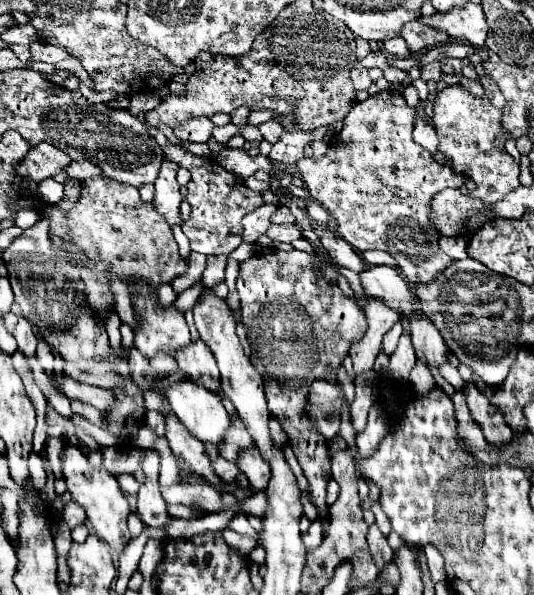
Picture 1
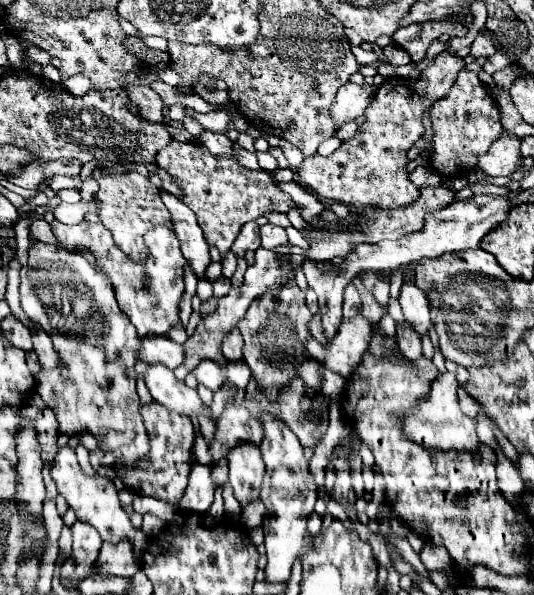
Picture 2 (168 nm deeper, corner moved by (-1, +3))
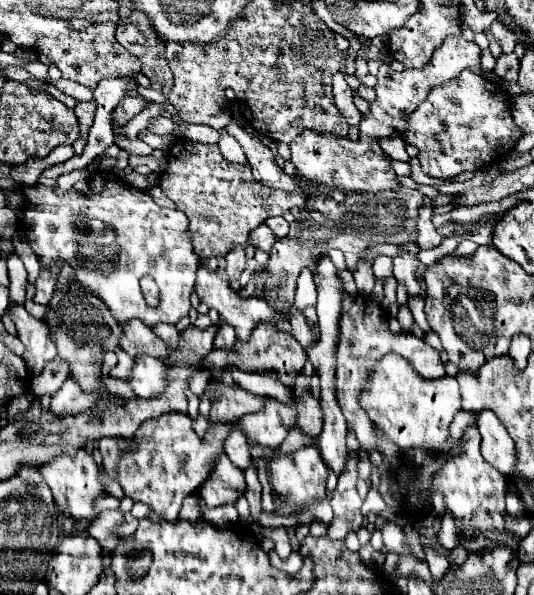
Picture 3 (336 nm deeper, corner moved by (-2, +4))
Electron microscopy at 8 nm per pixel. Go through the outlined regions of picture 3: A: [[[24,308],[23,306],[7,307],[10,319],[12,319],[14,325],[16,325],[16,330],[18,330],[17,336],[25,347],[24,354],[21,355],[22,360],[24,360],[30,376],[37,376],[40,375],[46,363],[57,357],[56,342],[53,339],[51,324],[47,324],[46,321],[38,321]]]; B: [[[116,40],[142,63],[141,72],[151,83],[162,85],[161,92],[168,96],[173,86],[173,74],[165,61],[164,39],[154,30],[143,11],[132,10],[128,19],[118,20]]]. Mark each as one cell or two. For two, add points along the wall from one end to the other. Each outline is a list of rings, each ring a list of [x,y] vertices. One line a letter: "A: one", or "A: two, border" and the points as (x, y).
A: one
B: one

